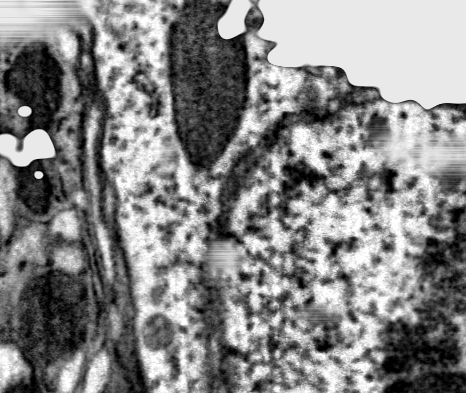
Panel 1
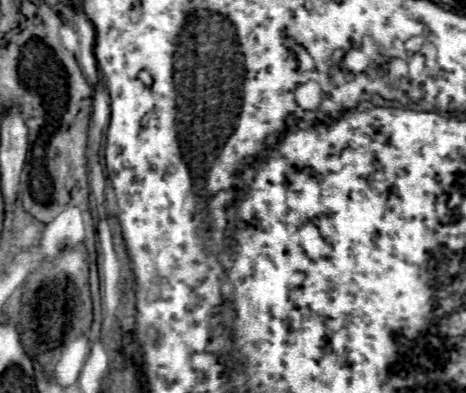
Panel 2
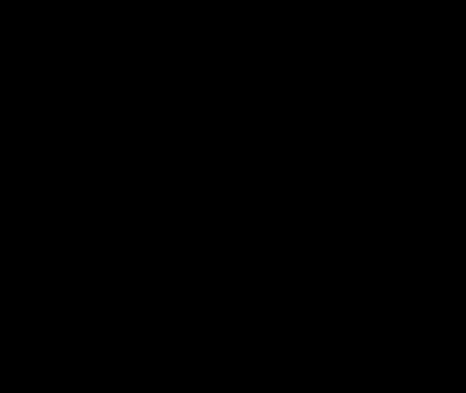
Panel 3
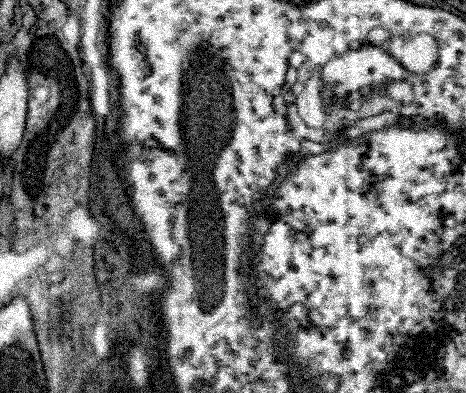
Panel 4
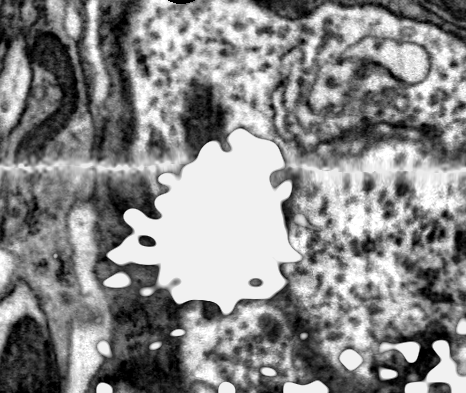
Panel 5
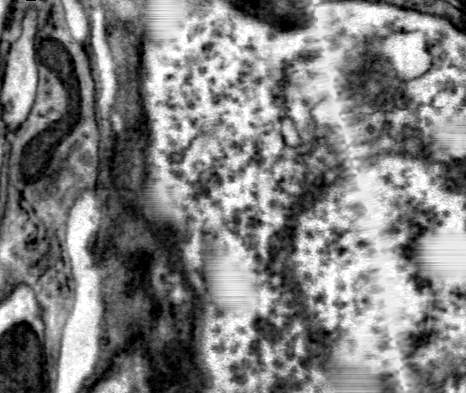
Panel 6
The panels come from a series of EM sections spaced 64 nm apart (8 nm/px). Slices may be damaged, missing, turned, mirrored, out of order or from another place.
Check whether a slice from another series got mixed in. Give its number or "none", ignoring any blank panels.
none

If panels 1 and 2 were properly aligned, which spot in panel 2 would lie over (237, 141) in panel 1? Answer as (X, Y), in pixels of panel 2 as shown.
(235, 138)

